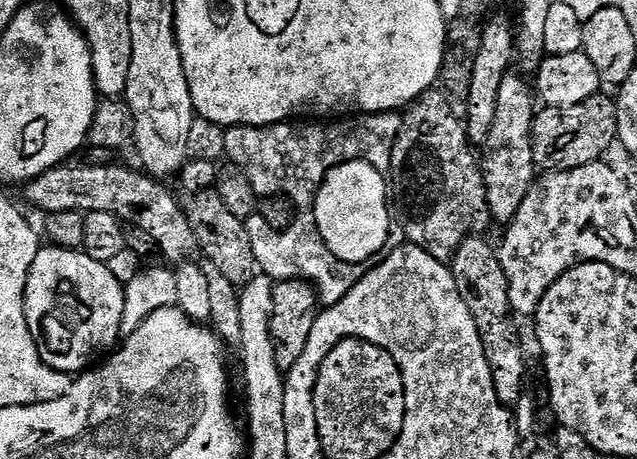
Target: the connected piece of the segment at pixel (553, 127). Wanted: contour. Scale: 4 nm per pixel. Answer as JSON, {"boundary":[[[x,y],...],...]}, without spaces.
{"boundary":[[[598,94],[587,102],[562,108],[542,107],[533,117],[533,162],[538,169],[566,172],[598,163],[617,138],[617,102],[612,95]]]}

